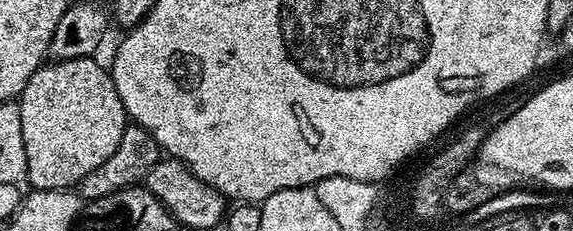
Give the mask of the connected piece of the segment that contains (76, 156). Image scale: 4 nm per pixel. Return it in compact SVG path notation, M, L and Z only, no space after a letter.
M80 56L70 60L45 62L35 70L35 74L31 74L27 86L23 86L19 103L30 189L60 192L76 189L81 180L91 174L91 170L103 166L103 162L107 162L107 158L115 154L115 146L119 146L119 138L123 138L123 130L127 127L125 107L106 65L104 68L95 61L93 56Z

